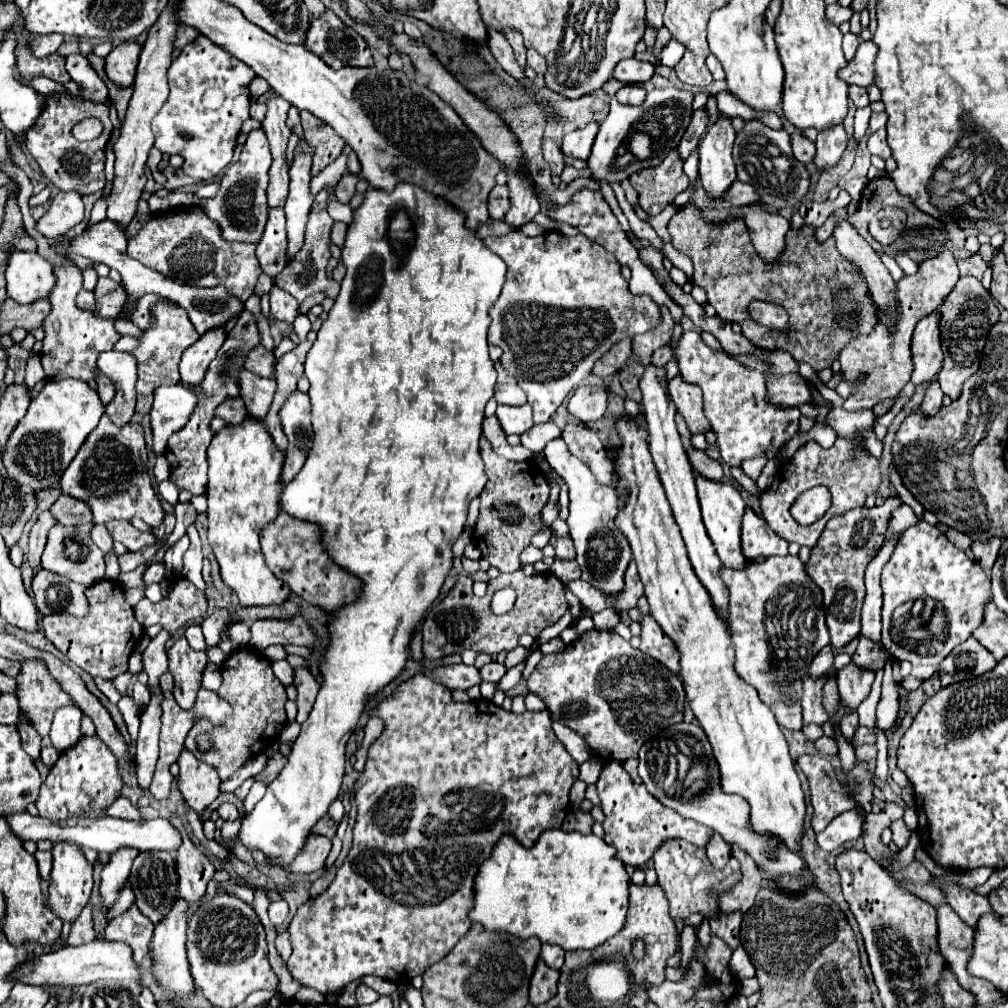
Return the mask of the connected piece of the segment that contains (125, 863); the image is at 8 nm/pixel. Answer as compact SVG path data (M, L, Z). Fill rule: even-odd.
M120 848L110 856L108 864L104 866L100 894L102 894L106 908L110 908L112 902L118 898L118 892L124 886L124 882L128 880L130 866L136 856L138 856L138 852L134 848Z

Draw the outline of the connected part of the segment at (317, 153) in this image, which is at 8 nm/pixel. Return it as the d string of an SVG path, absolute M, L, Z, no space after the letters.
M300 112L300 118L302 118L302 128L304 128L304 138L314 148L312 170L316 176L342 154L344 140L332 130L332 126L312 116L310 112Z

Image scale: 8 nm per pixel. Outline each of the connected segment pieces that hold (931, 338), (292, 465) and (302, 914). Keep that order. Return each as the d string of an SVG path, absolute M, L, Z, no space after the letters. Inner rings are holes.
M932 312L926 318L922 318L914 328L914 336L912 336L914 372L910 378L910 382L914 386L930 382L938 374L938 370L942 368L938 318L940 318L940 314Z
M300 390L292 392L286 400L286 404L280 410L280 420L284 434L288 436L288 450L286 460L282 468L282 486L292 482L296 474L302 470L310 450L312 450L312 404L308 394L302 394Z
M416 674L408 678L406 682L400 682L390 696L382 698L372 708L370 718L380 718L384 722L384 730L370 744L364 772L354 784L354 800L358 804L358 816L354 824L352 848L344 864L340 866L334 882L320 896L302 904L288 924L288 932L290 932L290 940L294 948L288 960L288 970L300 984L314 988L322 994L336 992L342 986L356 980L356 976L366 976L366 974L380 976L396 984L408 984L414 976L424 974L428 966L432 966L434 962L440 962L456 946L456 942L470 930L470 920L466 914L472 908L472 880L476 876L480 862L490 854L496 840L502 834L512 834L520 844L532 846L544 830L560 828L570 808L568 792L572 784L578 780L578 764L566 752L564 744L554 736L548 710L542 710L542 712L526 710L522 714L514 714L512 710L504 710L484 698L470 700L470 702L456 702L452 698L452 690L448 690L446 686L422 674Z

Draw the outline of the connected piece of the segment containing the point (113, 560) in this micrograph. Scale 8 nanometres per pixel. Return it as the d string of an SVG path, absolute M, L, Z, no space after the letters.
M110 552L110 554L106 554L106 574L104 574L104 578L106 580L116 580L118 578L118 558L116 558L116 554L114 552Z

